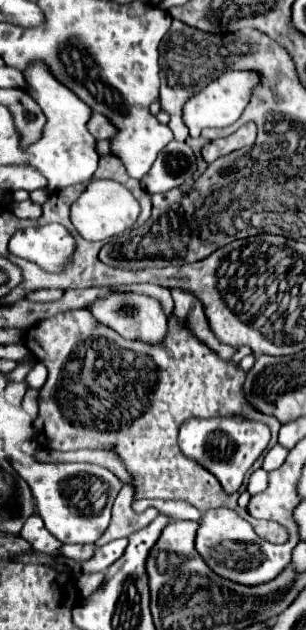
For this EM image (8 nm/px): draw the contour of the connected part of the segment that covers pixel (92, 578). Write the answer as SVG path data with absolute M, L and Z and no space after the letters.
M81 573L77 577L76 587L79 589L79 595L82 599L92 595L104 581L104 573Z

